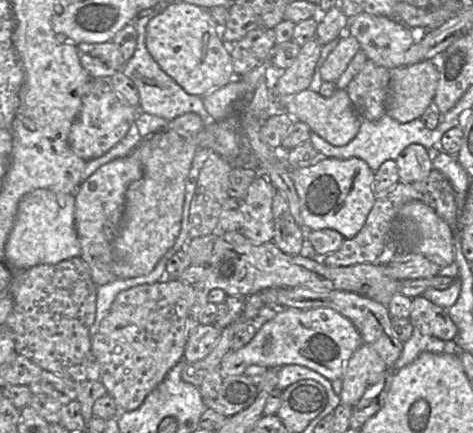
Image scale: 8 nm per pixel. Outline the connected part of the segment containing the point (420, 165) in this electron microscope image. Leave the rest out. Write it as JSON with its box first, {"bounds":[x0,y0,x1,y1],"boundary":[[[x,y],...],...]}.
{"bounds":[396,144,437,184],"boundary":[[[421,144],[406,147],[396,159],[399,182],[410,184],[426,179],[433,168],[433,155],[437,150],[429,150]]]}

